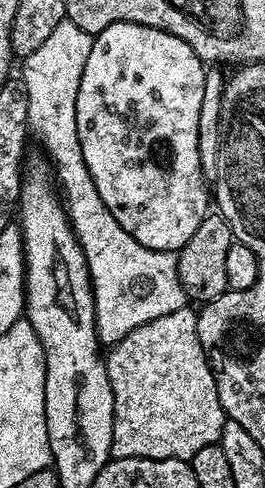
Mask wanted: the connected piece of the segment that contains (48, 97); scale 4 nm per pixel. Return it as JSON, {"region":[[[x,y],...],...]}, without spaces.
{"region":[[[61,21],[49,33],[49,38],[22,61],[21,87],[27,93],[27,123],[30,131],[43,143],[42,151],[53,169],[71,228],[79,239],[91,275],[91,289],[95,299],[95,325],[100,345],[113,346],[137,326],[153,322],[173,310],[181,310],[189,300],[177,274],[178,255],[174,252],[149,250],[123,229],[121,222],[109,214],[109,206],[101,202],[97,186],[85,166],[81,142],[77,138],[77,90],[89,50],[93,50],[95,36],[81,30],[73,21]]]}

